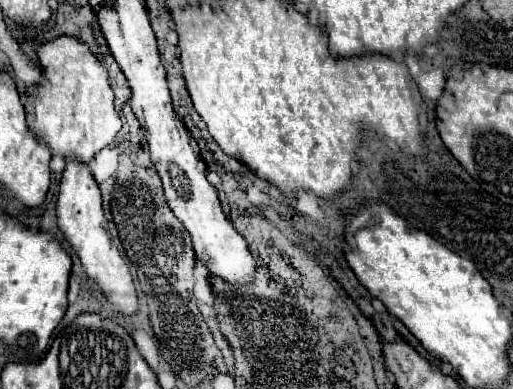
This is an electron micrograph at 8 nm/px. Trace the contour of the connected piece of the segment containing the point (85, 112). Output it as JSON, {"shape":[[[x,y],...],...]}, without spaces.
{"shape":[[[58,36],[46,44],[36,46],[42,78],[38,84],[26,88],[24,106],[26,120],[34,136],[46,142],[52,154],[72,156],[88,164],[94,154],[112,144],[122,128],[120,114],[114,108],[114,92],[108,80],[108,70],[102,68],[92,50],[72,36]]]}

